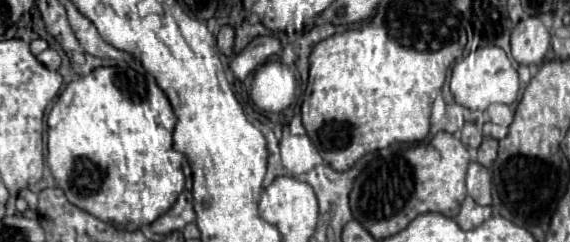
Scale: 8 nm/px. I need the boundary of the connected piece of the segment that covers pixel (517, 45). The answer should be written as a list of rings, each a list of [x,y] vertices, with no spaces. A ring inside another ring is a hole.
[[[539,17],[521,19],[511,33],[511,55],[519,65],[541,63],[551,45],[549,31]]]

